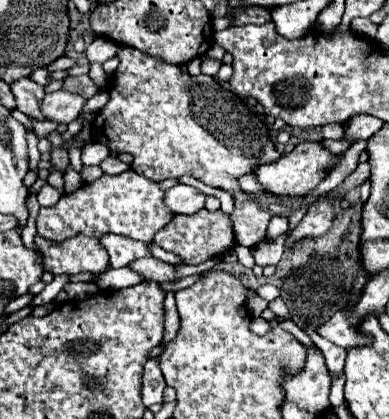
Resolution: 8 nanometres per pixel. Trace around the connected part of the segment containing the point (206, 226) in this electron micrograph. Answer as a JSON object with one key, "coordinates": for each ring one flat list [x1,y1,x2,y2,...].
{"coordinates":[[200,209,198,213,192,215,176,215,164,229,160,229,160,233,156,233,154,243,178,255,184,263,198,265,212,257,224,257,226,253,230,253,236,247,236,237,234,237,230,215,226,215,222,209,218,211]]}

